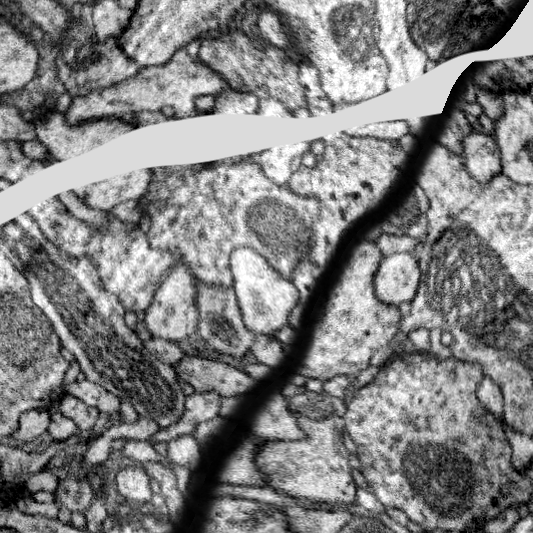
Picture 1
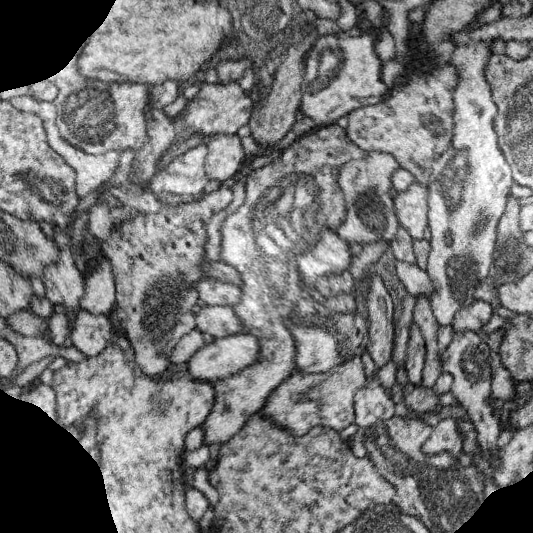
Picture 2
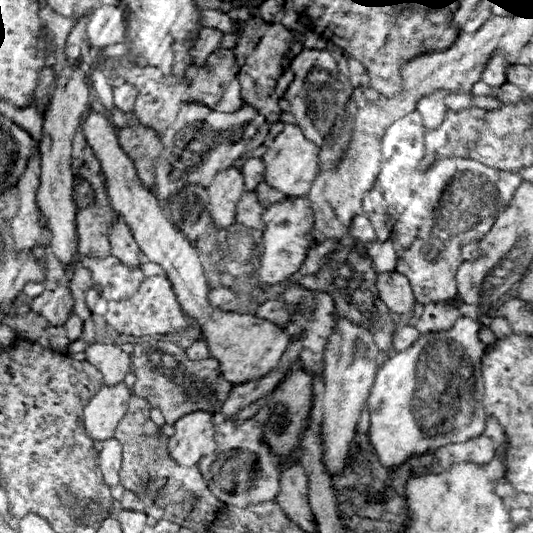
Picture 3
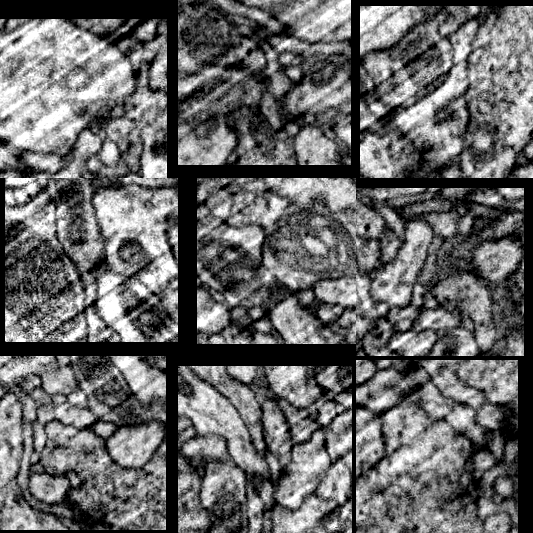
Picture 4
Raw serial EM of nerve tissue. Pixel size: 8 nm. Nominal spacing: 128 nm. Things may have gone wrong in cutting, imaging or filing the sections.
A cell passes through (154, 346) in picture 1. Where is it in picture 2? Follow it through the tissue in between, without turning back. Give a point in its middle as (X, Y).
(421, 249)

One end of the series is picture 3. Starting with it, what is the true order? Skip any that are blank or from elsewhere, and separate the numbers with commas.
3, 4, 2, 1

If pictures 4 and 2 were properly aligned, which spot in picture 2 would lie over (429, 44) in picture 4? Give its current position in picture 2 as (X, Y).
(72, 100)

